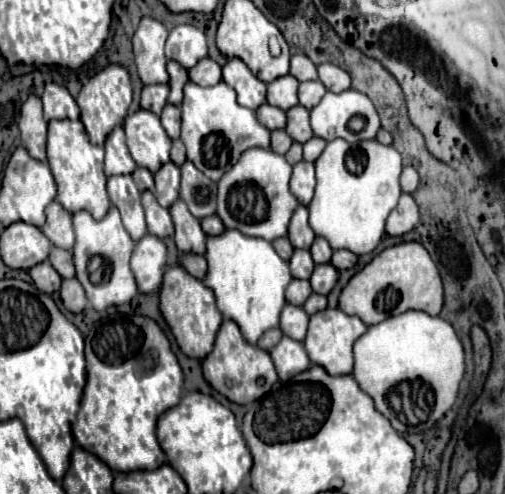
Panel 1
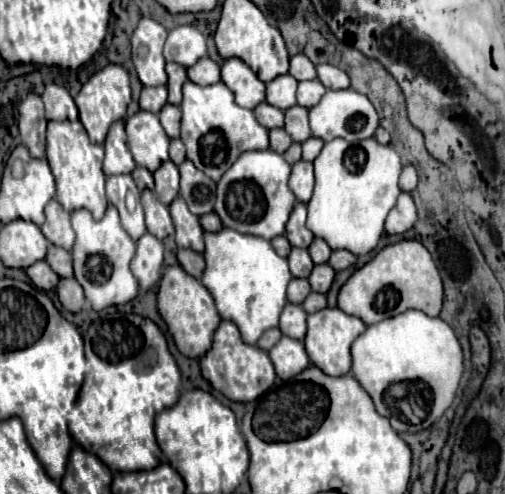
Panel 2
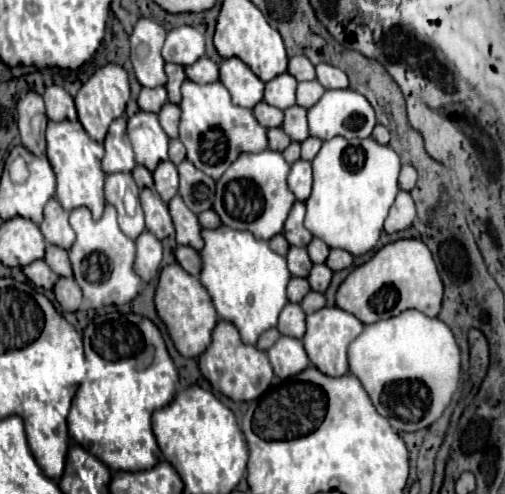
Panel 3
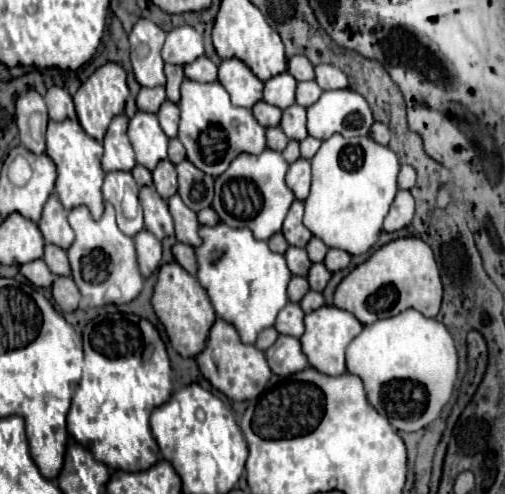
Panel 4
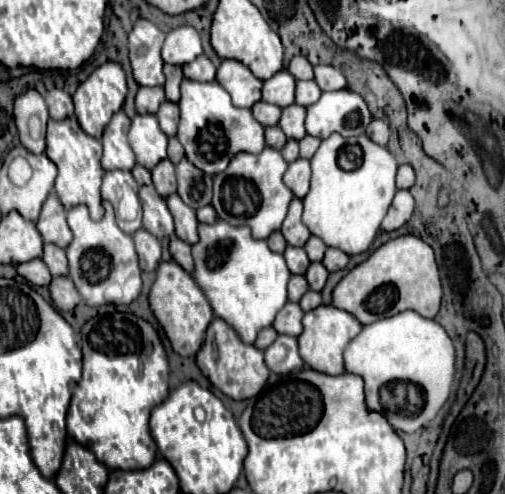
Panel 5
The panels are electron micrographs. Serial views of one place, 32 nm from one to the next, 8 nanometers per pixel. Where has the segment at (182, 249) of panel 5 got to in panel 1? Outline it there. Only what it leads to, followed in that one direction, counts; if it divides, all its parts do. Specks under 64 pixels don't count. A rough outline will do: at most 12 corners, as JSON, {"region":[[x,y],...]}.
{"region":[[182,254],[184,266],[200,280],[208,270],[206,258],[198,254]]}

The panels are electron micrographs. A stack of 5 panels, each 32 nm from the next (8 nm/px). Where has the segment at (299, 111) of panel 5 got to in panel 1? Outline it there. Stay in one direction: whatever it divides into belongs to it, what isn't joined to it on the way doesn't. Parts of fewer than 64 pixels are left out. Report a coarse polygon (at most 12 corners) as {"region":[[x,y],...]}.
{"region":[[304,106],[286,112],[286,132],[296,142],[308,142],[314,132]]}

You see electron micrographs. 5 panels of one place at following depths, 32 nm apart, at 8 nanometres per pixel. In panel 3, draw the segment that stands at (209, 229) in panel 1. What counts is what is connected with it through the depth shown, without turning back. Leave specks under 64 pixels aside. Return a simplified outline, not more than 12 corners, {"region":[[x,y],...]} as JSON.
{"region":[[214,210],[198,216],[202,228],[220,228],[222,224]]}

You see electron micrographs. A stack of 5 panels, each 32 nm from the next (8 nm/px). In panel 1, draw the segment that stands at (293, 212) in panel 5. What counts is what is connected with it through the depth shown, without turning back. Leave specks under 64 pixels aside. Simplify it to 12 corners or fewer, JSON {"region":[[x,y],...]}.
{"region":[[302,204],[292,216],[288,238],[294,248],[310,248],[316,238]]}

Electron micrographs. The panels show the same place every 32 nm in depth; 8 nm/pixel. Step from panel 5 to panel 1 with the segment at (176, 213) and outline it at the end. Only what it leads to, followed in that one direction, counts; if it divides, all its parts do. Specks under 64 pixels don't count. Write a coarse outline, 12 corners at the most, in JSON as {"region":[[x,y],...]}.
{"region":[[184,200],[170,206],[178,250],[206,254],[206,234]]}

